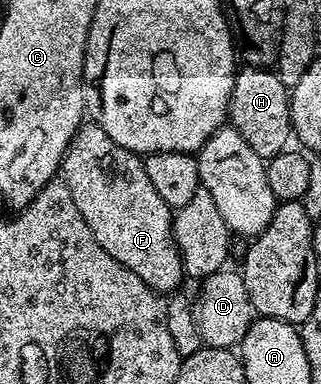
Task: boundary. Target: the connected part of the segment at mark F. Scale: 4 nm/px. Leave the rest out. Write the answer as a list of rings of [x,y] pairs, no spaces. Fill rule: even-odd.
[[[83,121],[62,158],[61,181],[65,182],[80,216],[92,228],[100,248],[120,260],[124,268],[136,272],[144,284],[159,292],[174,292],[184,279],[182,253],[174,243],[174,224],[170,207],[160,200],[152,180],[148,180],[146,163],[128,148],[120,148],[104,128]]]

